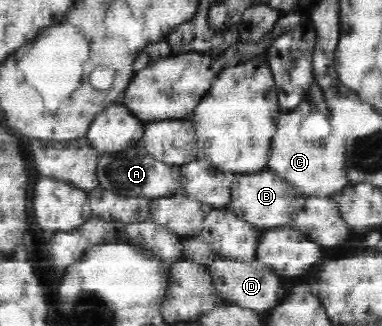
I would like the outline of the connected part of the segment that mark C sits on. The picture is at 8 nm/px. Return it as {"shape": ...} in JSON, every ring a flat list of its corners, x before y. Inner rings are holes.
{"shape":[[312,82,314,86,310,88,306,100,288,112,282,112,278,120,276,134,272,137,272,154,268,168,274,170,280,178,283,178,292,186,294,198,309,196,332,196,334,192,340,192,346,188,348,178,344,178,344,170,340,170,340,134,332,134,332,138,320,140,318,142,302,142,300,138,300,124,304,118,308,118,314,110,326,110,329,116,328,106,324,101,322,89]]}

